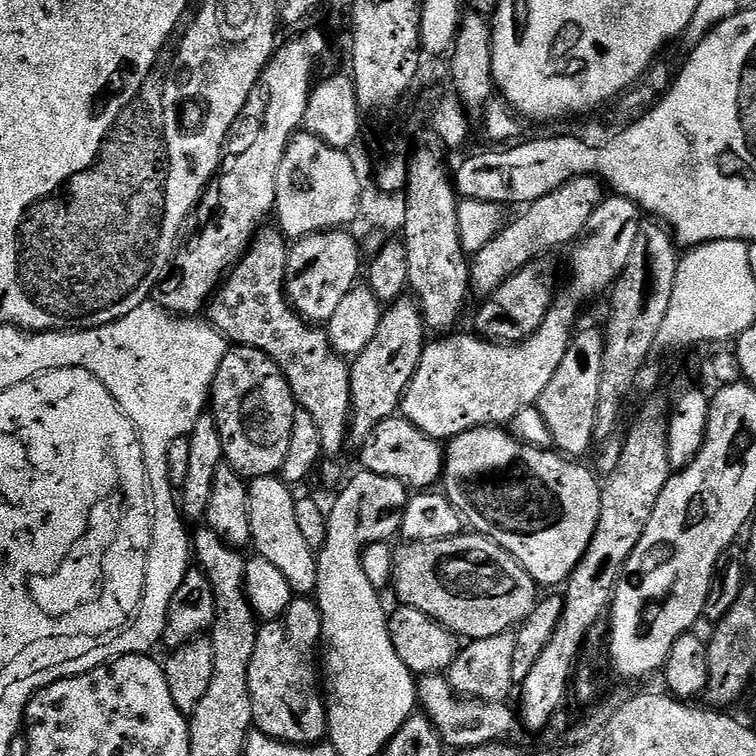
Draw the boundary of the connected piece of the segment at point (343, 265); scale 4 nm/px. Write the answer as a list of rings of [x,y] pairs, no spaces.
[[[333,230],[330,232],[315,232],[313,236],[303,236],[300,240],[291,245],[288,253],[288,279],[286,281],[286,291],[288,302],[304,317],[305,320],[313,325],[320,326],[328,321],[338,310],[342,298],[350,294],[350,290],[357,287],[359,278],[362,276],[362,264],[360,268],[361,245],[356,245],[356,240],[348,230]]]

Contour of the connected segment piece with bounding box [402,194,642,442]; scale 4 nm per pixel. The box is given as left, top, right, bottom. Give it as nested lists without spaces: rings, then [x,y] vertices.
[[[608,194],[601,199],[594,214],[590,214],[590,222],[586,222],[583,236],[571,249],[572,277],[569,278],[564,293],[561,296],[559,293],[553,299],[552,309],[546,314],[542,326],[538,326],[536,333],[528,340],[507,345],[497,344],[476,334],[452,334],[447,338],[436,338],[433,344],[432,341],[425,343],[414,378],[404,392],[403,419],[418,426],[418,430],[431,436],[433,440],[447,442],[466,430],[507,425],[514,418],[514,414],[518,414],[518,410],[533,407],[542,390],[550,386],[550,378],[554,378],[554,370],[558,370],[562,358],[566,358],[566,350],[572,345],[574,329],[577,327],[576,319],[580,316],[580,307],[595,296],[603,297],[620,277],[622,270],[626,270],[626,261],[630,259],[634,241],[638,239],[641,219],[642,213],[638,205],[630,202],[625,196]]]

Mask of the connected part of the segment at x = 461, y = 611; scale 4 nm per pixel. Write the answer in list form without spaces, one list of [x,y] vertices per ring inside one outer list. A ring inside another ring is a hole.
[[[461,534],[451,540],[414,540],[401,545],[395,549],[391,591],[396,591],[403,607],[422,610],[465,641],[511,632],[536,609],[536,581],[487,536]]]

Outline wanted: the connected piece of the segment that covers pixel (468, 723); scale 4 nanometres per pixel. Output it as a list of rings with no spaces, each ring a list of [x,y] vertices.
[[[444,674],[419,677],[418,704],[431,718],[432,724],[440,729],[440,737],[449,749],[459,749],[464,745],[477,748],[483,744],[495,744],[511,737],[508,735],[515,730],[516,724],[518,728],[517,713],[513,709],[511,712],[507,703],[465,698],[457,693],[451,679]]]

